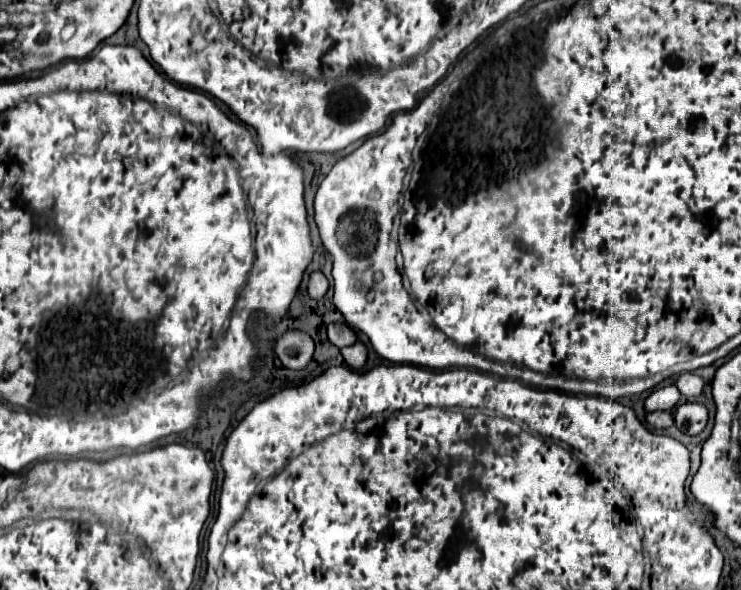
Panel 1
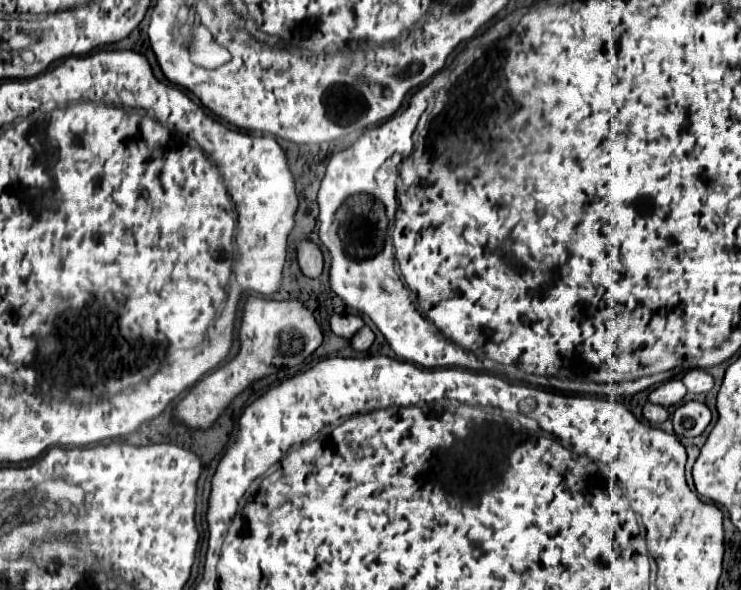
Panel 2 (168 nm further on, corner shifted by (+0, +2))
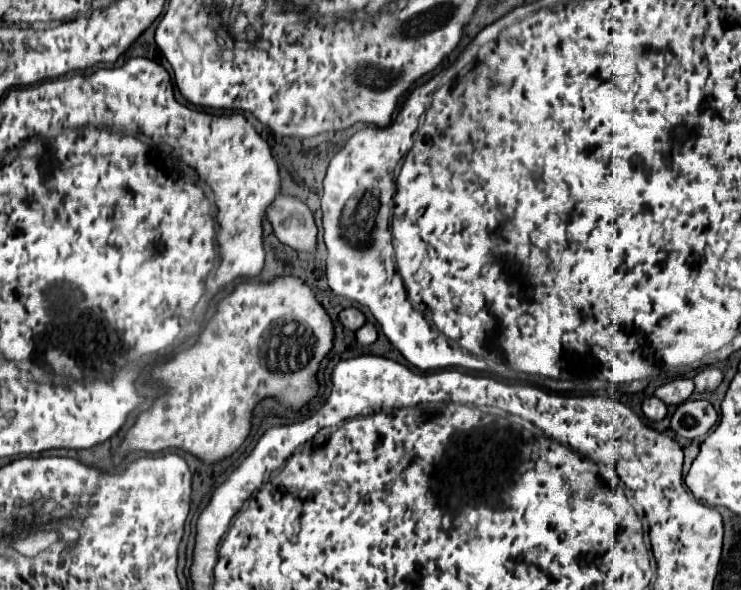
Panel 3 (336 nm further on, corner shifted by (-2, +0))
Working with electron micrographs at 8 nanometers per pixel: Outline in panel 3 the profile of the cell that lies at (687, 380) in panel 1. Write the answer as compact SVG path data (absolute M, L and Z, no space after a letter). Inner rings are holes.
M703 368L693 380L697 392L713 392L723 382L723 372L719 368Z

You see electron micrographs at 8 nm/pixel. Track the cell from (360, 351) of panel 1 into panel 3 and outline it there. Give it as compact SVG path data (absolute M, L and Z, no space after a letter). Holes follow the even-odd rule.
M365 322L365 324L357 330L357 340L359 340L359 344L363 344L363 346L373 344L373 342L377 340L377 328L375 328L371 322Z

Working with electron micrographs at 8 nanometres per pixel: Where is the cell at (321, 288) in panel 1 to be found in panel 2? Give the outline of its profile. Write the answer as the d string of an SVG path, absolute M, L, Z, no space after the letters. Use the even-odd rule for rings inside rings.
M307 240L299 242L297 260L299 260L301 272L307 278L319 278L321 276L321 272L323 272L323 256L321 256L321 250L319 250L317 244L307 242Z

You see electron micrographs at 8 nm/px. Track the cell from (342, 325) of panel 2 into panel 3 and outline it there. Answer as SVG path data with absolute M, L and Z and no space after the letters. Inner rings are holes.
M345 308L341 314L339 314L339 320L341 324L347 328L347 330L359 330L363 324L365 324L365 314L359 310L359 308Z

